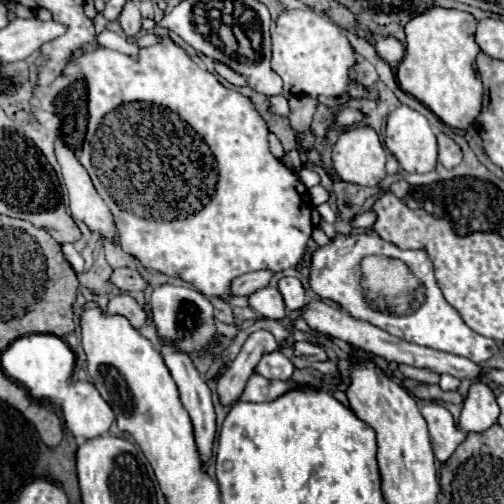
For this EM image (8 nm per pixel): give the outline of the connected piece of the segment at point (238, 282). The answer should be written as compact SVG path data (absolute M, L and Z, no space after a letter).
M258 270L258 272L242 274L242 276L238 276L238 278L232 280L230 294L232 296L248 296L248 294L252 294L258 288L268 286L270 278L272 278L272 272L268 272L268 270Z

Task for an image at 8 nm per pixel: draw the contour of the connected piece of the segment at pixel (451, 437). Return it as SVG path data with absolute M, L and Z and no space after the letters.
M426 402L420 408L420 412L428 424L436 460L444 464L454 454L454 450L462 444L466 434L456 428L452 414L438 402Z

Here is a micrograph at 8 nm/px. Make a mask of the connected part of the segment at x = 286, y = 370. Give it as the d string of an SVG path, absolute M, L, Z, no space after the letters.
M272 352L272 354L262 356L260 364L256 366L256 372L268 380L290 380L294 370L296 366L282 352Z

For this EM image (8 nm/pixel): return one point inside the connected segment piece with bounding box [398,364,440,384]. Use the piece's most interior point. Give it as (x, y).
(423, 375)

